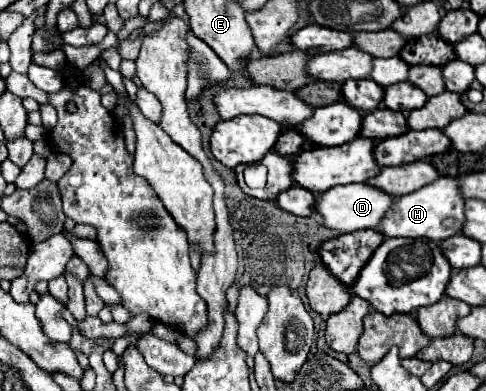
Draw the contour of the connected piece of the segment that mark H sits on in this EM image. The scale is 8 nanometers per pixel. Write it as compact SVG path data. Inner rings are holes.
M440 176L438 180L434 180L432 184L412 192L412 194L404 194L400 196L394 206L390 208L390 212L384 216L382 224L380 224L380 232L388 238L392 236L404 236L404 238L410 238L410 236L426 236L430 240L436 240L436 242L442 242L454 234L460 234L462 232L462 226L466 222L466 216L464 216L464 196L460 192L460 184L458 184L458 178L452 178L452 176ZM444 218L456 218L456 224L450 226L450 228L444 228L442 226L442 220Z

